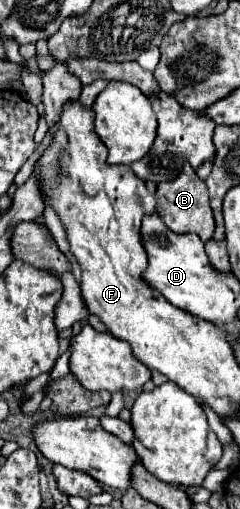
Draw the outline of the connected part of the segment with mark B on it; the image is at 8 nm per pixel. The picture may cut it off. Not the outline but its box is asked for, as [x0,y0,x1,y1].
[156,162,214,241]

